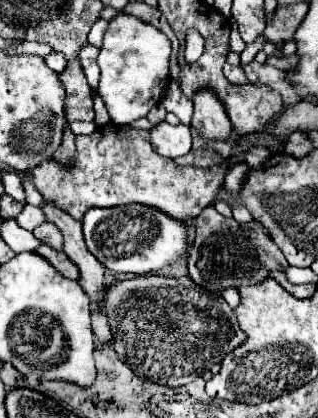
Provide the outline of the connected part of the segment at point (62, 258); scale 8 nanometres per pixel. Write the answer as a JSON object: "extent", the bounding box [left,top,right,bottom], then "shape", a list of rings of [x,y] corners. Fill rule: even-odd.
{"extent":[36,245,80,281],"shape":[[[42,245],[42,247],[36,249],[36,253],[44,255],[56,267],[56,271],[60,271],[60,275],[64,275],[64,277],[68,277],[72,281],[78,281],[80,279],[78,267],[68,259],[68,255],[64,255],[64,251],[56,251],[56,249],[48,247],[48,245]]]}

